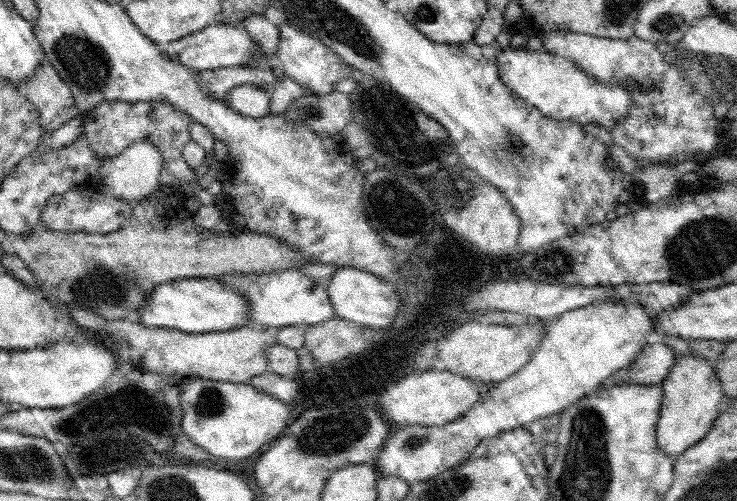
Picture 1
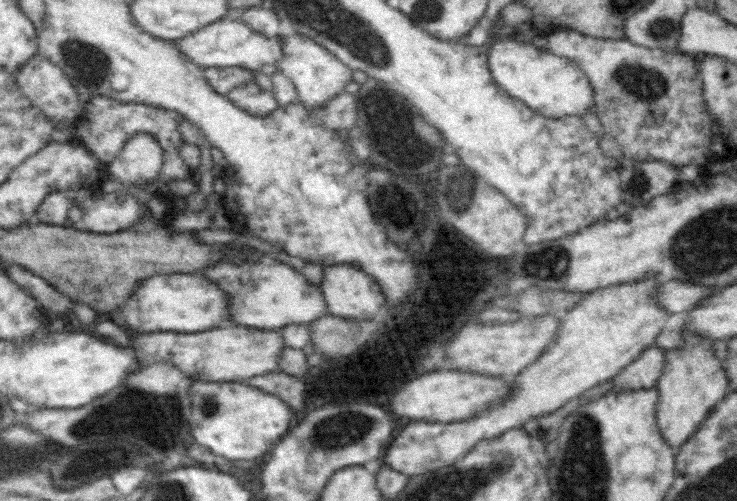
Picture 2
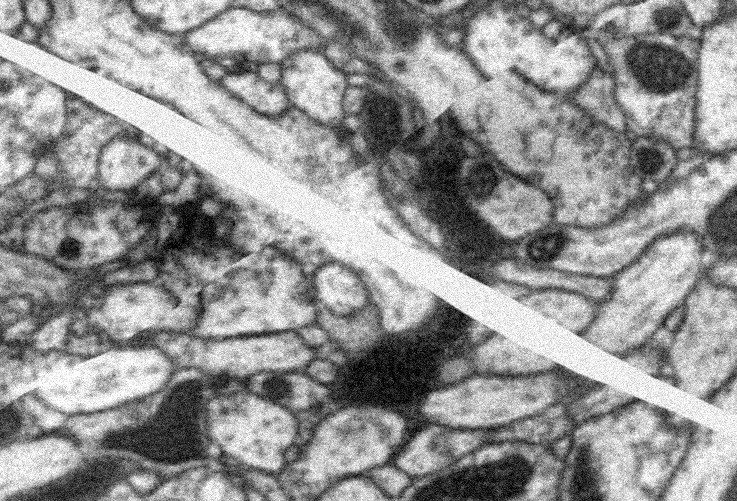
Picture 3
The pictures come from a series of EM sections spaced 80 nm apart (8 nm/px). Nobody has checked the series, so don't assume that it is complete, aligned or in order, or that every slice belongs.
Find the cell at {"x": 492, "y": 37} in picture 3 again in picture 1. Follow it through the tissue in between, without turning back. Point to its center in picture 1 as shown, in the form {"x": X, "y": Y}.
{"x": 557, "y": 88}

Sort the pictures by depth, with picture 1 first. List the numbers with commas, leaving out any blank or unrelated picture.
1, 2, 3

